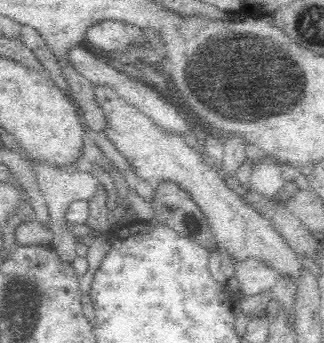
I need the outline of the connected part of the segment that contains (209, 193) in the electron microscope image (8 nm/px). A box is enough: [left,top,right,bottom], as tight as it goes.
[95,86,302,279]

